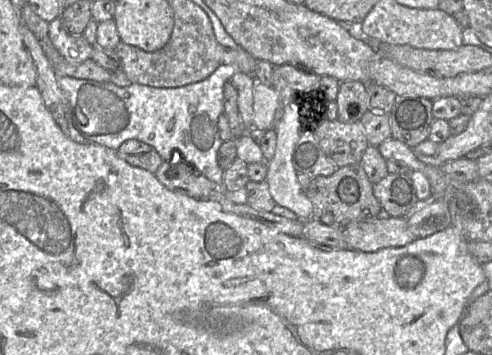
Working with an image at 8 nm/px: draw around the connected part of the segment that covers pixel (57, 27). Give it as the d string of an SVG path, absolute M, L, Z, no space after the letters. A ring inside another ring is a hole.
M60 16L48 23L48 38L71 64L79 64L91 58L92 45L82 35L73 35L66 31Z

